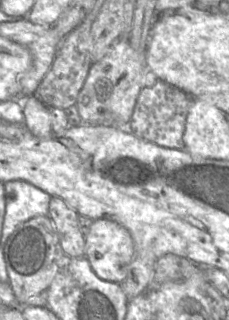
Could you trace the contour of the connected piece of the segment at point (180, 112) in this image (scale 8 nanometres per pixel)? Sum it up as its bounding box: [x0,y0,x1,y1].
[126,81,192,149]

